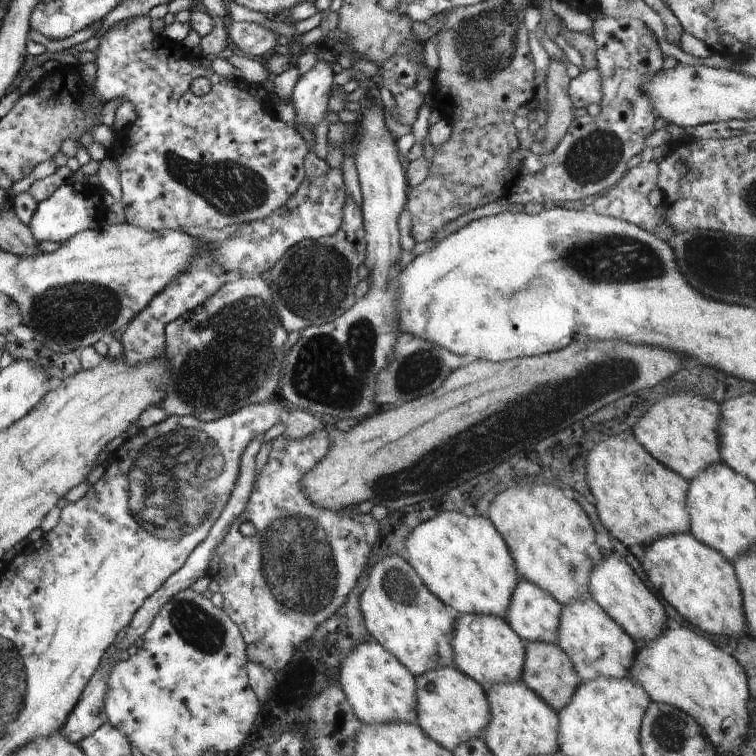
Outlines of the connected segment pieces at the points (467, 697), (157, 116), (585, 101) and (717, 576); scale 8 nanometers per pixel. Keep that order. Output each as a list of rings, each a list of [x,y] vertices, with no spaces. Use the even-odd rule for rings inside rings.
[[[455,666],[430,670],[416,678],[417,725],[440,746],[454,752],[462,742],[481,737],[490,724],[490,704],[485,691],[473,678]]]
[[[148,15],[136,16],[127,22],[124,20],[116,22],[108,31],[103,32],[95,60],[97,71],[93,84],[93,95],[104,104],[115,98],[126,98],[132,102],[136,113],[136,120],[134,120],[136,136],[128,138],[128,144],[126,144],[128,154],[122,152],[118,179],[122,189],[121,202],[127,222],[149,231],[176,230],[190,228],[190,226],[205,226],[211,230],[218,230],[224,226],[232,226],[232,224],[246,224],[246,222],[251,223],[254,220],[270,218],[270,214],[274,214],[275,210],[280,210],[286,204],[286,200],[290,200],[290,196],[295,196],[298,186],[304,182],[303,162],[307,153],[306,141],[292,124],[282,122],[273,114],[272,110],[263,109],[258,104],[258,100],[254,96],[250,96],[251,84],[245,78],[226,78],[212,70],[210,64],[209,66],[192,65],[190,61],[195,57],[193,52],[183,43],[172,41],[167,37],[159,38],[152,33],[150,22],[151,18]],[[199,76],[204,76],[211,82],[211,90],[204,96],[197,96],[190,89],[190,82]]]
[[[598,68],[587,69],[569,82],[569,95],[575,108],[602,102],[602,78]]]
[[[666,534],[646,547],[642,568],[652,586],[685,620],[711,634],[738,638],[750,634],[744,613],[742,590],[734,566],[717,550],[698,542],[692,534]]]

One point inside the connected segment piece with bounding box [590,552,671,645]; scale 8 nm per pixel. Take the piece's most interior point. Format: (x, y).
(618, 590)

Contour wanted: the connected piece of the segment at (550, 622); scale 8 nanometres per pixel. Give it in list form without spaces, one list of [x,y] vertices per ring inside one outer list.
[[[519,578],[518,584],[514,592],[512,592],[510,608],[508,608],[505,620],[524,642],[538,641],[557,644],[562,607],[557,600],[554,600],[554,597],[550,593],[542,590],[542,588],[529,580]]]

